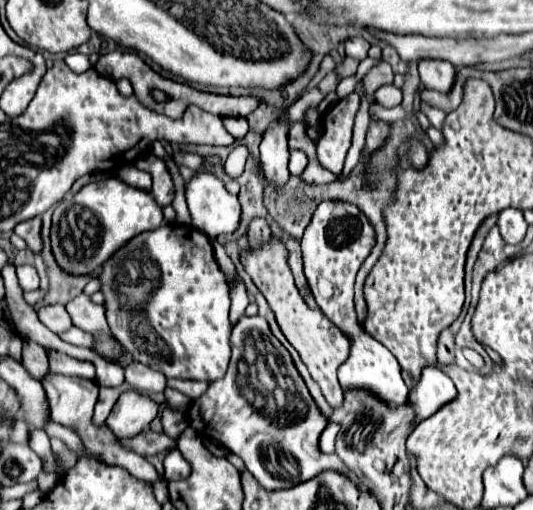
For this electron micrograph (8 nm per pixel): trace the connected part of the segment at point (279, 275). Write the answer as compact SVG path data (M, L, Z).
M269 237L269 241L259 245L259 249L241 251L239 259L241 259L241 265L245 267L245 271L251 275L253 283L265 295L267 303L271 305L271 309L275 313L275 319L277 319L283 335L301 355L301 361L309 369L315 383L321 387L321 393L327 399L327 403L333 409L341 407L343 389L337 381L337 369L349 357L349 347L351 347L349 337L337 325L333 325L329 319L325 319L325 315L321 311L313 311L305 305L303 297L299 295L299 289L293 281L293 273L289 269L289 263L287 263L287 249L279 239Z

